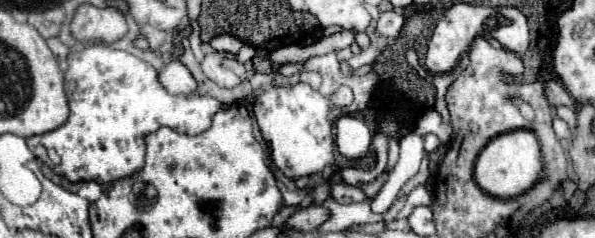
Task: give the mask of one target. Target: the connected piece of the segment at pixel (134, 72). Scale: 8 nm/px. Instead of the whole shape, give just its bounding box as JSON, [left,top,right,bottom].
[29,45,221,185]

